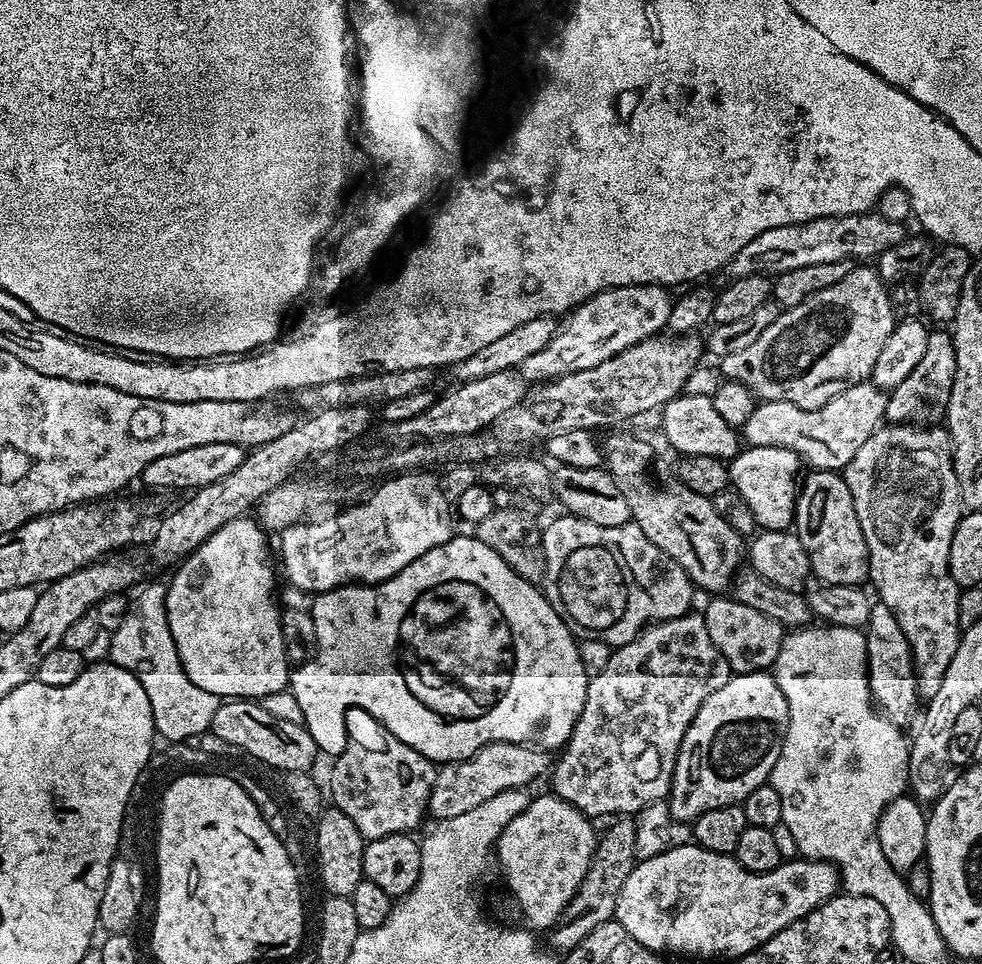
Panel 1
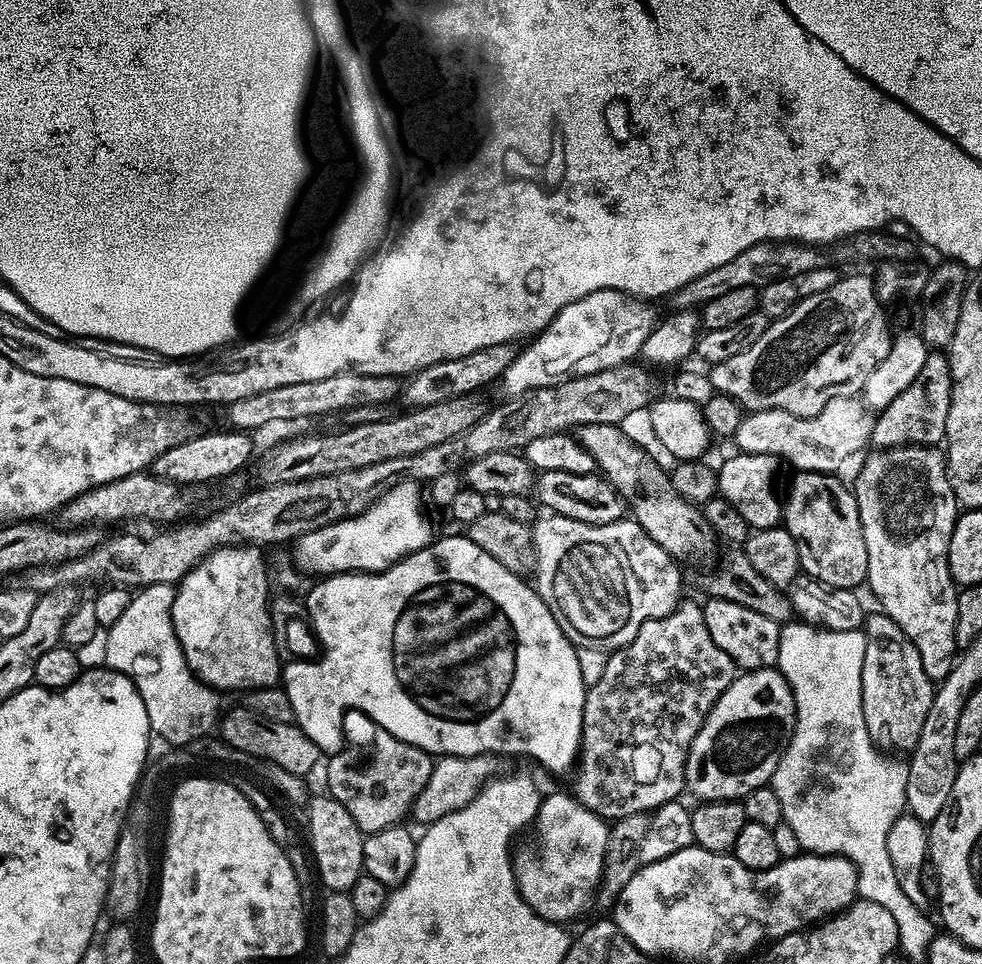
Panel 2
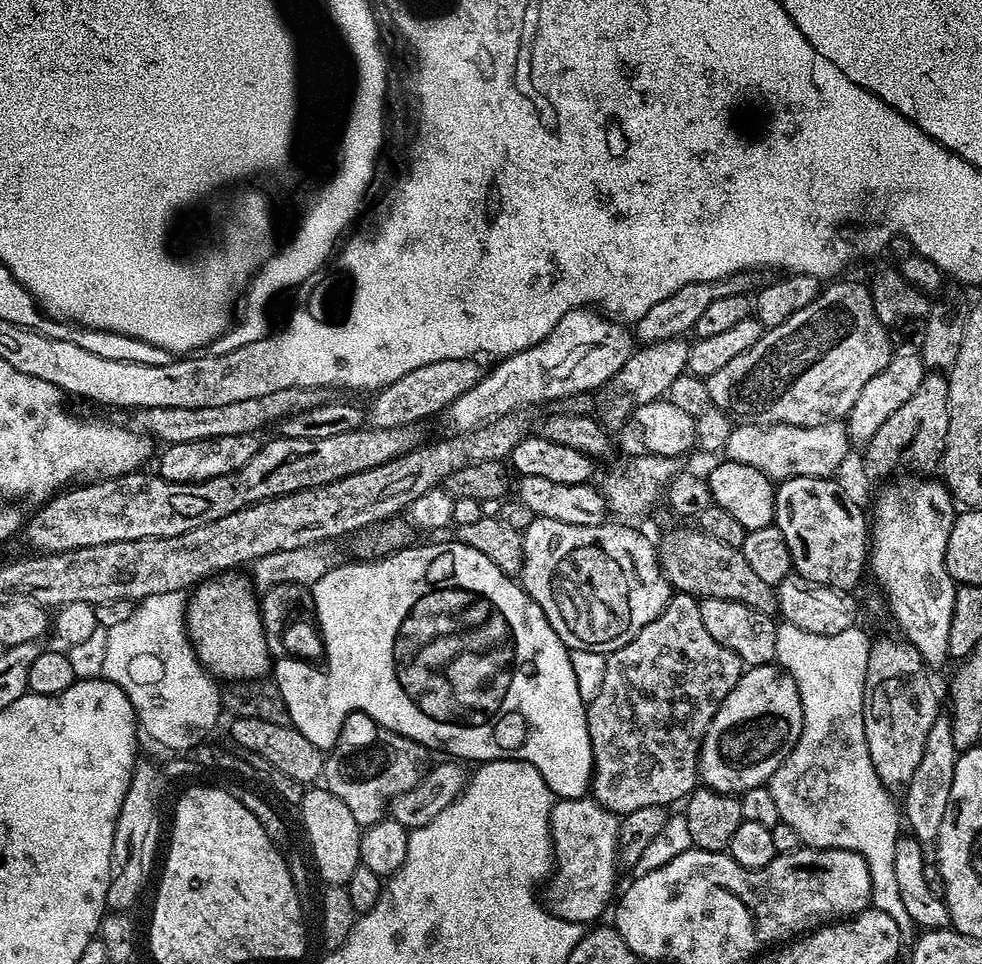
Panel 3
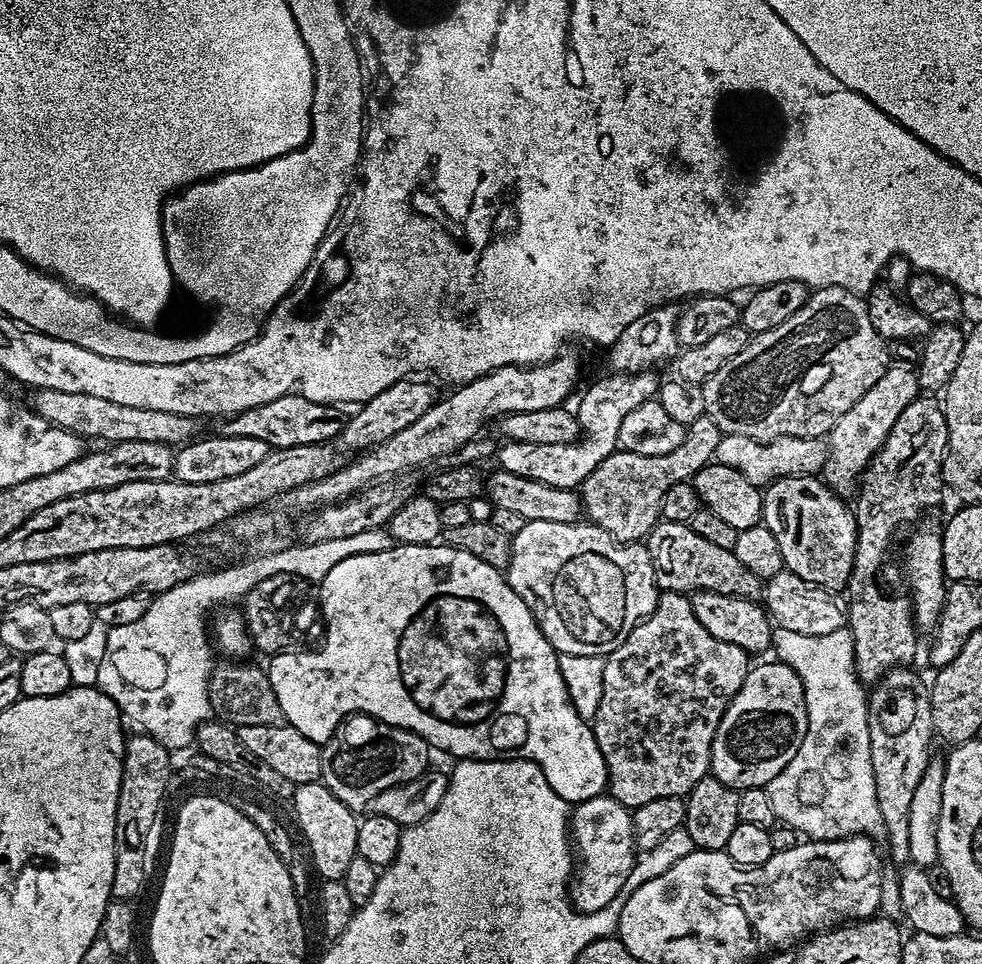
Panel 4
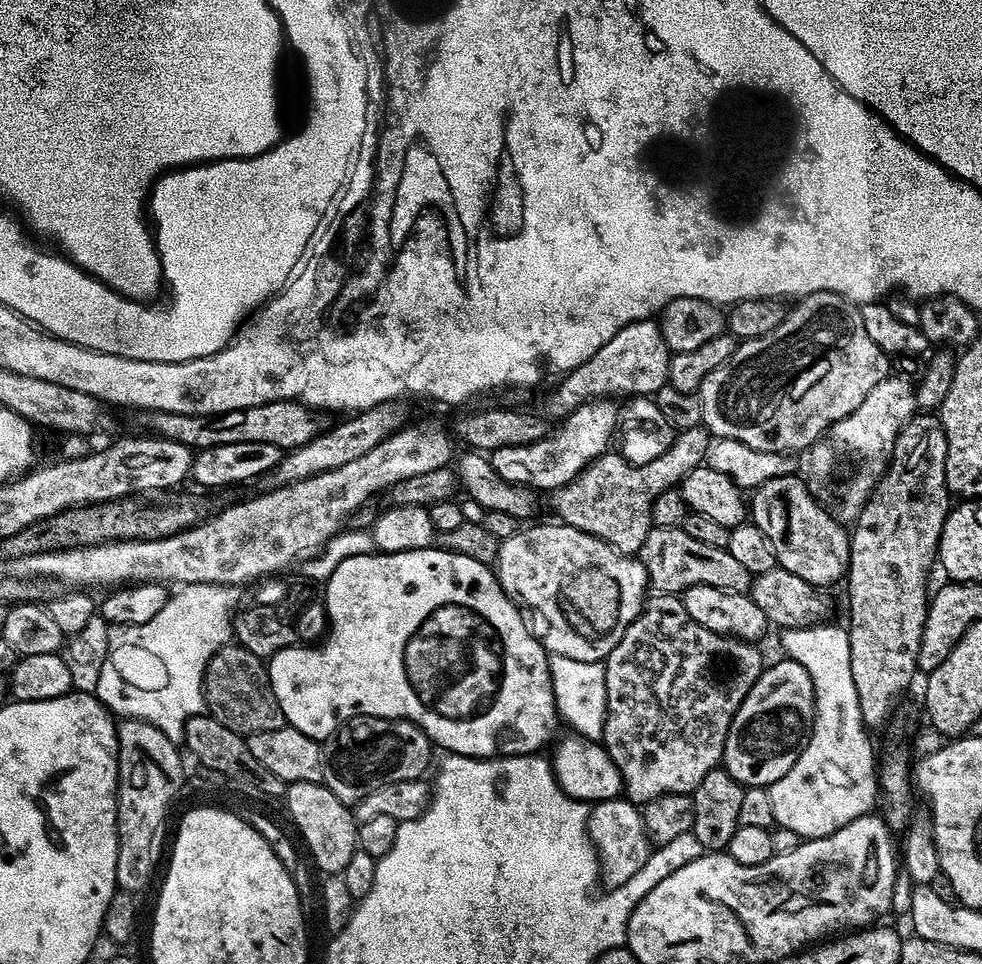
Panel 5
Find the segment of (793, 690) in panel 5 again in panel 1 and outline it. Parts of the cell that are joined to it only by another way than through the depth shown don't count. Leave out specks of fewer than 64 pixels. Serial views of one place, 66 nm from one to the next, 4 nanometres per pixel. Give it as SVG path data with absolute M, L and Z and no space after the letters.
M771 671L733 674L722 690L714 690L714 694L702 702L698 714L694 714L694 722L690 722L682 738L674 766L672 790L666 800L671 819L694 822L706 814L706 810L718 810L718 806L731 804L743 805L750 790L758 790L758 786L765 784L771 777L789 722L786 694L782 694L780 681Z

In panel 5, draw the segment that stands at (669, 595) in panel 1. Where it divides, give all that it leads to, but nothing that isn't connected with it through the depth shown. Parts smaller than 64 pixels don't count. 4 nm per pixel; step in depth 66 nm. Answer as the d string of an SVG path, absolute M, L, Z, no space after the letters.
M559 522L551 523L552 524L533 523L531 526L521 527L520 531L515 532L515 534L510 538L501 540L500 553L498 554L498 558L496 559L496 563L494 565L496 577L500 580L502 590L511 600L519 601L519 603L523 605L529 613L532 611L533 614L540 619L540 628L538 627L538 632L542 637L542 643L545 649L547 649L552 656L574 658L580 664L599 664L607 660L609 654L611 654L614 650L614 646L618 646L618 642L622 642L622 634L626 634L626 630L632 625L633 622L635 622L636 617L643 612L646 597L650 592L648 575L644 569L643 562L641 562L635 555L625 554L616 548L611 548L605 540L599 540L599 538L597 538L594 534L586 534L582 530L578 530L569 524L561 524Z

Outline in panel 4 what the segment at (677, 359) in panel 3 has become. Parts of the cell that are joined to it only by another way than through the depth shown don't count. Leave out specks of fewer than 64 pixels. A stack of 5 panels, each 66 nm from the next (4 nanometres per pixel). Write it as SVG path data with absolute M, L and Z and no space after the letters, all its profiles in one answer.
M655 371L646 372L629 372L627 374L607 374L602 380L596 380L584 392L584 397L580 400L580 408L575 409L576 419L580 422L580 430L587 445L598 445L598 453L601 460L610 458L612 452L617 451L620 443L620 431L622 430L622 422L626 419L626 414L630 414L630 410L638 410L638 406L642 406L646 401L653 399L660 391L661 377L655 376Z

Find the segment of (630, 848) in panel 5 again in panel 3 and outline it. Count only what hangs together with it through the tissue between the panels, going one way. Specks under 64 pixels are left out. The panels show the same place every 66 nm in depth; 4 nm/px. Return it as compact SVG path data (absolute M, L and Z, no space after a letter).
M591 798L557 799L548 816L552 838L555 871L547 881L546 907L558 918L575 924L591 925L613 903L618 869L618 834L620 820L617 813L607 812Z

